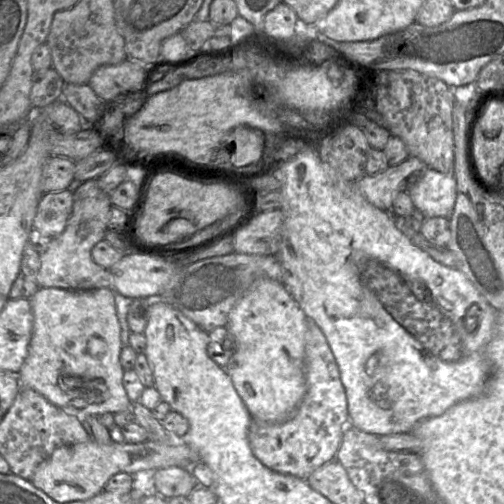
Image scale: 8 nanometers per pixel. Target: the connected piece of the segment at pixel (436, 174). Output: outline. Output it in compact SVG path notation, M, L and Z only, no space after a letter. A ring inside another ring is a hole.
M427 169L407 193L415 209L418 209L425 219L449 218L456 202L456 179L454 174Z

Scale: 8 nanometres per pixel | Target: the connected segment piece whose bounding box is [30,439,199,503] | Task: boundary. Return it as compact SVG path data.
M91 439L84 443L56 448L41 462L31 483L58 503L88 500L104 490L108 480L119 472L134 474L140 470L157 470L167 467L190 468L199 457L196 451L181 440L177 445L163 445L151 440L142 443L101 444Z

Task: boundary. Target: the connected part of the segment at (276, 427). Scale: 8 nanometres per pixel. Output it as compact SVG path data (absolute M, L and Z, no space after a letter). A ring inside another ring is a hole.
M307 318L304 374L306 392L294 414L282 422L252 419L248 442L254 456L267 468L307 479L317 468L335 459L344 428L349 422L347 399L339 369L328 342L312 320Z

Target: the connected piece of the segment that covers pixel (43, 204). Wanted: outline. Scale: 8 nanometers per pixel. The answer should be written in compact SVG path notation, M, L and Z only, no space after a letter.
M72 189L43 194L33 221L34 229L50 238L59 236L66 228L72 205Z

